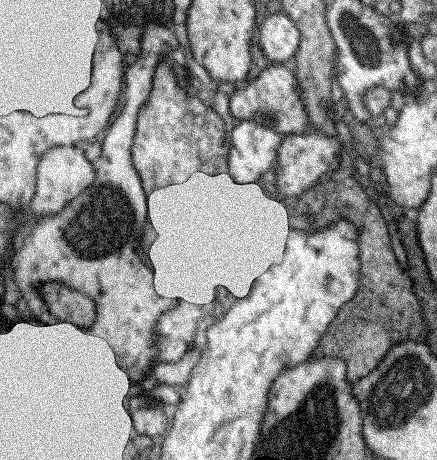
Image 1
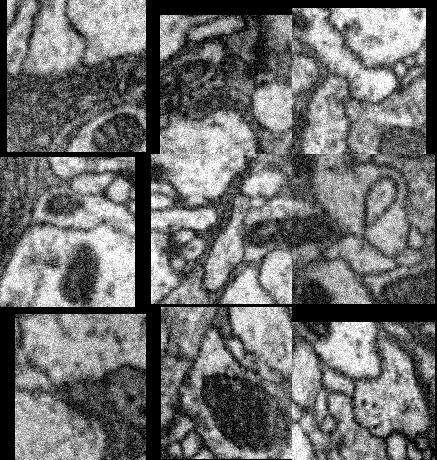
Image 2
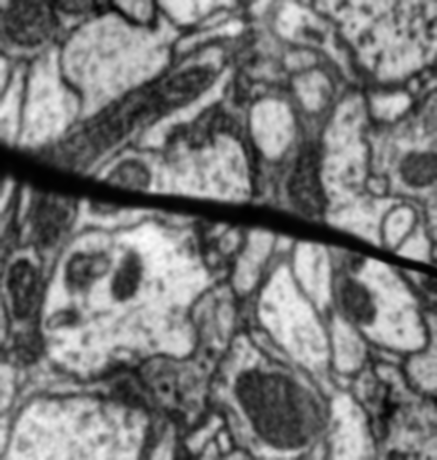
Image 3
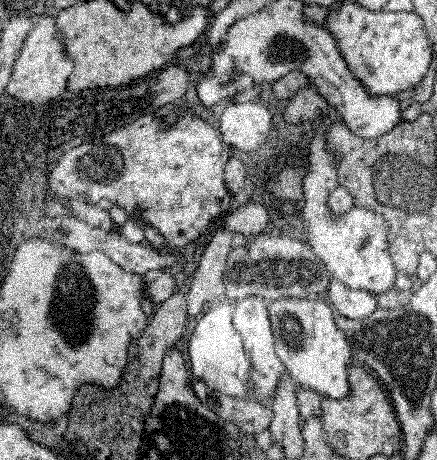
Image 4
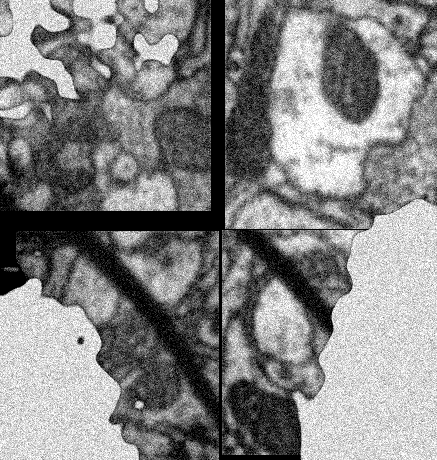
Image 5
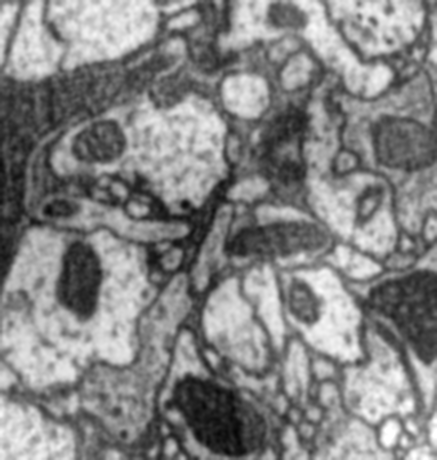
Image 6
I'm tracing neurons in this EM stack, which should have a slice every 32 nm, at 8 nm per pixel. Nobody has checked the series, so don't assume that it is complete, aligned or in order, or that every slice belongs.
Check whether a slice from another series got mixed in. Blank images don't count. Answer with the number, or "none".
1

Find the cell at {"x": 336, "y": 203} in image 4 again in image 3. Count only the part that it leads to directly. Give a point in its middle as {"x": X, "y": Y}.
{"x": 377, "y": 186}

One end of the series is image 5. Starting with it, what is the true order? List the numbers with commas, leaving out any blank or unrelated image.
5, 4, 6, 2, 3

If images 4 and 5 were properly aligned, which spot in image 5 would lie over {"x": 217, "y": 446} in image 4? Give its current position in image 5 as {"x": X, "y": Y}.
{"x": 289, "y": 421}

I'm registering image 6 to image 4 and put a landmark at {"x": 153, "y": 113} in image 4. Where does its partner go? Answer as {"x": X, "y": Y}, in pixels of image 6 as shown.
{"x": 151, "y": 86}

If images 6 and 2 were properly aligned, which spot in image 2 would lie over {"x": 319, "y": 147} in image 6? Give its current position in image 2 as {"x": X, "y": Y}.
{"x": 323, "y": 151}

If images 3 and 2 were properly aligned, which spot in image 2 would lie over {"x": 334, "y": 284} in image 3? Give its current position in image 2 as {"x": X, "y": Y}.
{"x": 296, "y": 287}

